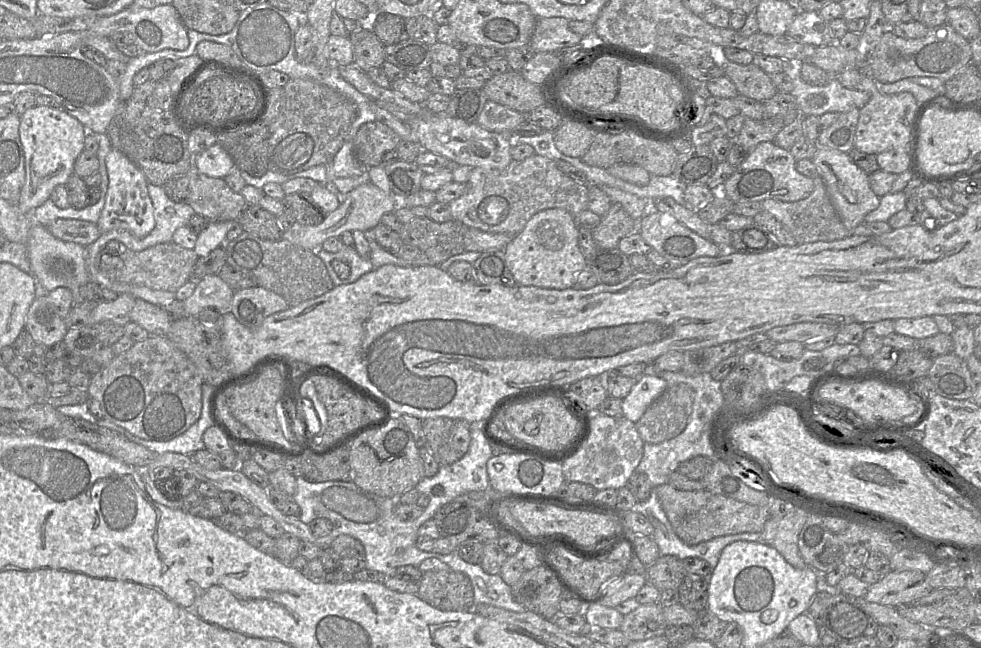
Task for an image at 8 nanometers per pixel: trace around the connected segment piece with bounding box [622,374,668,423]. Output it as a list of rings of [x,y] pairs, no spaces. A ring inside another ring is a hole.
[[[642,374],[636,379],[629,394],[622,399],[622,415],[636,423],[667,387],[668,384],[662,377]]]

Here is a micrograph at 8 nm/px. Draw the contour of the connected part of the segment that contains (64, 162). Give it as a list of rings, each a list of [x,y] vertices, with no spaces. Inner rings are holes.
[[[34,106],[20,116],[19,136],[23,148],[25,182],[16,203],[22,215],[29,215],[50,198],[53,189],[65,185],[74,173],[74,163],[84,150],[86,128],[64,110]]]

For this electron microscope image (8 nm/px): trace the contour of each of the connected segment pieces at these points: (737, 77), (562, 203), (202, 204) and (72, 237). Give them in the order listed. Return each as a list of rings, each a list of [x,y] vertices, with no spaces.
[[[735,62],[723,63],[724,75],[736,86],[739,94],[759,102],[772,98],[777,90],[771,76],[757,65],[741,65]]]
[[[533,154],[522,160],[513,160],[504,169],[473,167],[467,182],[466,192],[449,203],[452,219],[467,227],[490,233],[505,233],[515,236],[523,230],[529,219],[536,213],[550,208],[561,208],[573,217],[588,209],[589,187],[581,185],[559,170],[554,160]]]
[[[194,165],[186,175],[190,187],[189,205],[209,221],[238,220],[248,205],[245,198],[234,192],[223,178],[207,176]]]
[[[57,219],[46,228],[56,238],[81,246],[93,243],[102,234],[96,223],[76,219]]]

